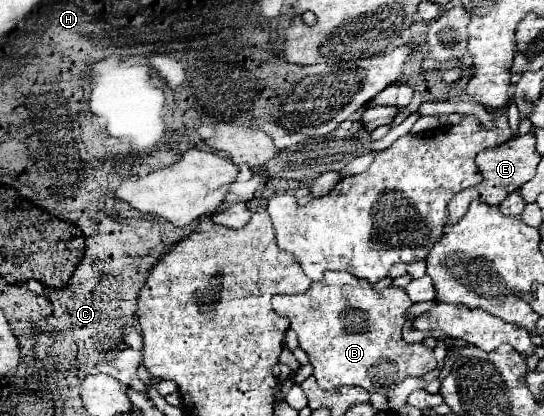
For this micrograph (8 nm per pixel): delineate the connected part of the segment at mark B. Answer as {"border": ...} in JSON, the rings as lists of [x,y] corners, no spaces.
{"border":[[[326,271],[320,281],[314,281],[308,291],[298,295],[274,295],[272,307],[278,315],[290,319],[290,329],[296,331],[300,347],[308,353],[314,367],[314,377],[322,389],[334,389],[342,385],[358,385],[370,393],[388,395],[406,377],[420,377],[436,369],[436,359],[430,347],[422,343],[406,343],[402,339],[402,327],[406,313],[412,307],[410,297],[400,287],[386,287],[376,291],[366,279],[352,277],[342,271]]]}

